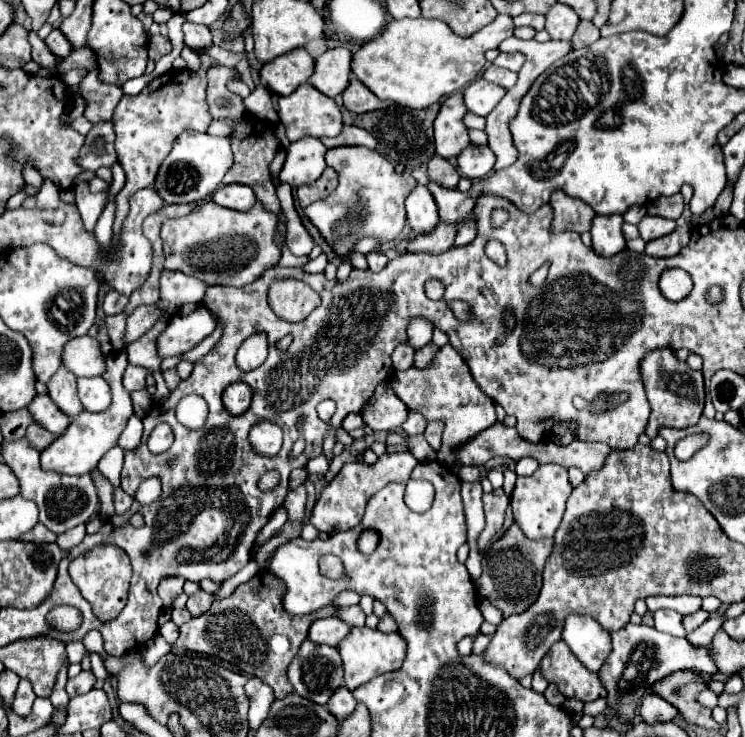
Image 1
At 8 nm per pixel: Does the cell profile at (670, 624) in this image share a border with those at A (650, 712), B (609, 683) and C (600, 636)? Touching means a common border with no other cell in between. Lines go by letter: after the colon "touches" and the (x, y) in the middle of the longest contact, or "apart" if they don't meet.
A: apart
B: touches (668, 633)
C: apart

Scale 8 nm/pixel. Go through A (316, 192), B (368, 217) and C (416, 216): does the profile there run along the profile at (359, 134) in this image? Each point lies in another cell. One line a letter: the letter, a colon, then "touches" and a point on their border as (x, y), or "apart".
A: apart
B: touches (353, 145)
C: apart

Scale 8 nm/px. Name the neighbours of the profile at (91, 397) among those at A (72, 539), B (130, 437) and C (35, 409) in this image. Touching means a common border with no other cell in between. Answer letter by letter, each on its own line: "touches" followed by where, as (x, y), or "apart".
A: apart
B: apart
C: apart

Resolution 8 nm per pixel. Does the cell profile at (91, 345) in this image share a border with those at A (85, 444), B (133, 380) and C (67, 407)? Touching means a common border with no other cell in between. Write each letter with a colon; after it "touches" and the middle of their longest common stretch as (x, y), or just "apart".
A: touches (103, 366)
B: apart
C: touches (69, 370)

